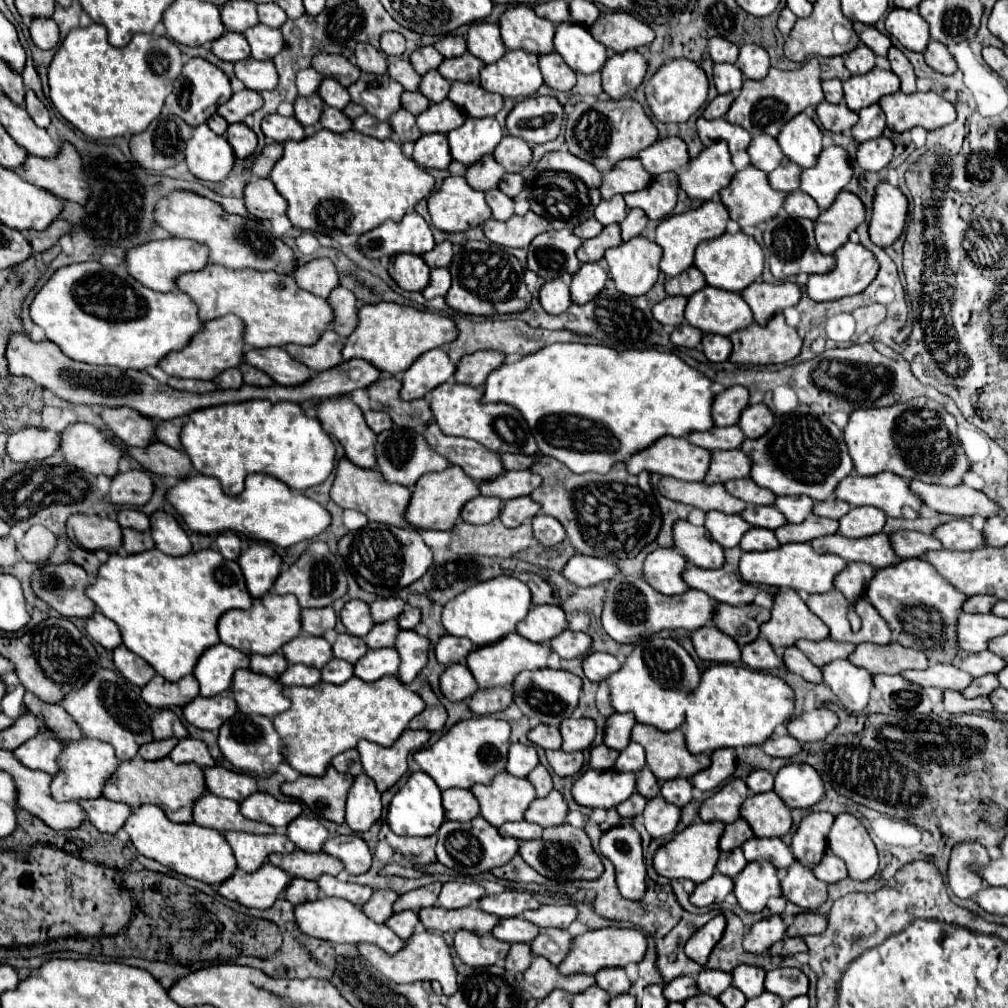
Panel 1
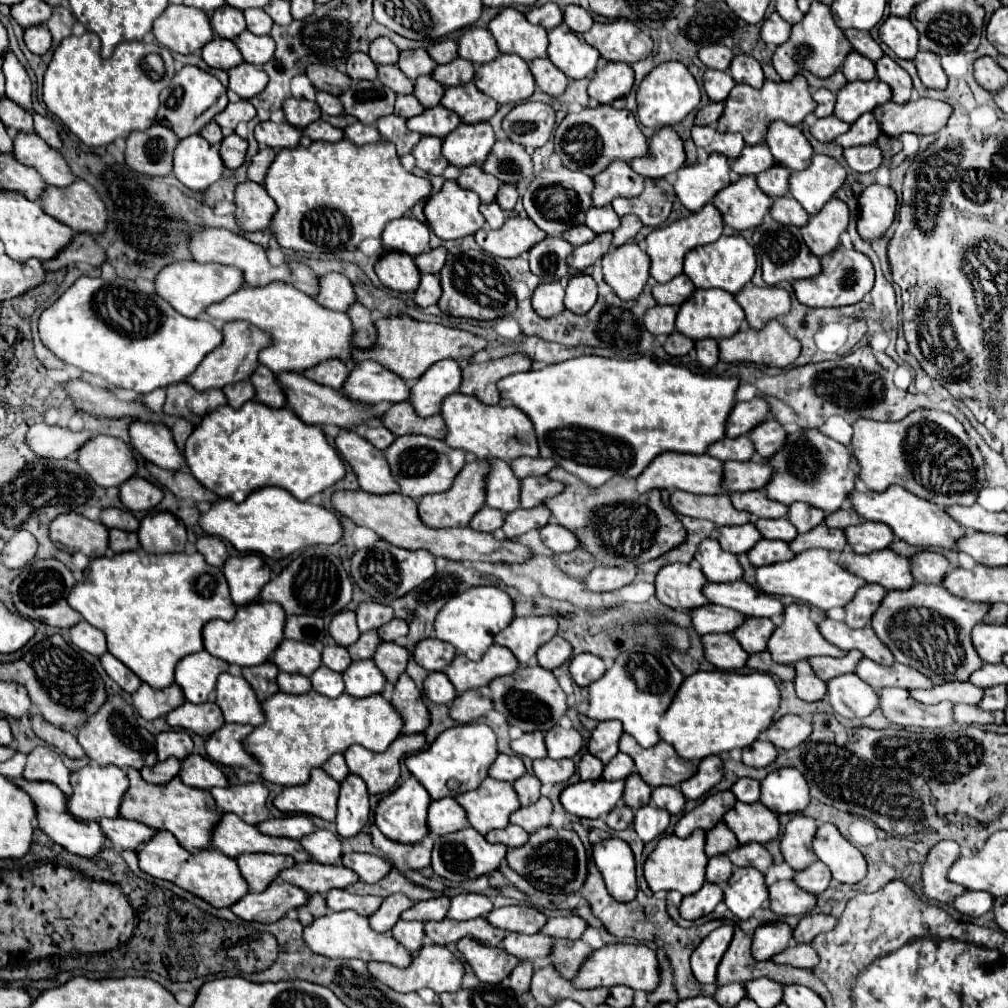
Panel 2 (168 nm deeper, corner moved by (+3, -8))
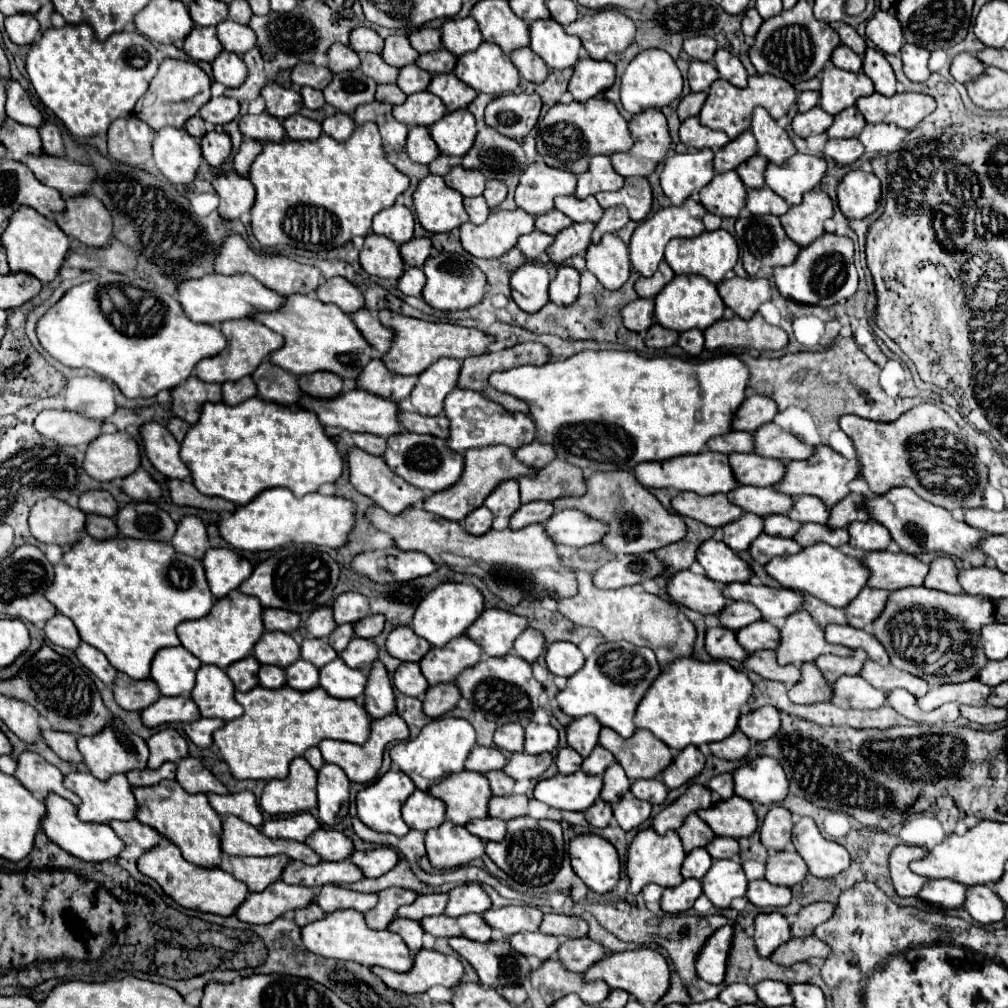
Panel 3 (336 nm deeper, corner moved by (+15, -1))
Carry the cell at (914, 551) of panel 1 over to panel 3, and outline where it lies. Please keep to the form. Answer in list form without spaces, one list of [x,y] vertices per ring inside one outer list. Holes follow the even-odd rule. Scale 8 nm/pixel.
[[[948,556],[936,558],[930,564],[930,572],[926,576],[924,586],[940,590],[940,592],[948,592],[948,594],[962,594],[964,592],[958,582],[958,568],[956,568],[954,560]]]

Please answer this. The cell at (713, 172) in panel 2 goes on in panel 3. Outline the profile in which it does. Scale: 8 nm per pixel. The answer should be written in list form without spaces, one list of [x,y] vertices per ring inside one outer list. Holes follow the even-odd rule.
[[[704,148],[666,158],[660,184],[674,206],[682,204],[694,190],[700,190],[714,178],[712,156],[714,152]]]

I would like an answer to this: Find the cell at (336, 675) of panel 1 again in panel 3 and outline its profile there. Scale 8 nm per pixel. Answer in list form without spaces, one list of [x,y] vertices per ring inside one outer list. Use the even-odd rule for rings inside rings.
[[[296,660],[286,668],[286,684],[298,692],[316,688],[318,668],[306,660]]]

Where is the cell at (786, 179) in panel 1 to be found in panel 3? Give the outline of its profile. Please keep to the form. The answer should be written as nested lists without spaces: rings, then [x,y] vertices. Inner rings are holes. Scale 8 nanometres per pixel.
[[[754,154],[752,158],[748,158],[744,164],[740,164],[736,168],[738,176],[742,178],[746,188],[762,188],[764,186],[764,168],[766,168],[768,160],[764,160],[764,156]]]

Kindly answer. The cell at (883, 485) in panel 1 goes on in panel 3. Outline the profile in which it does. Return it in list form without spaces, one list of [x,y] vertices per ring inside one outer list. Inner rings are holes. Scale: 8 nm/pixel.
[[[892,488],[884,496],[866,498],[866,506],[868,506],[870,516],[888,528],[888,532],[892,534],[892,540],[906,554],[920,556],[922,552],[940,552],[944,556],[956,556],[964,562],[970,562],[972,566],[986,564],[986,554],[978,548],[978,544],[984,540],[984,532],[980,532],[964,522],[954,520],[946,508],[940,508],[940,506],[920,498],[910,488]]]

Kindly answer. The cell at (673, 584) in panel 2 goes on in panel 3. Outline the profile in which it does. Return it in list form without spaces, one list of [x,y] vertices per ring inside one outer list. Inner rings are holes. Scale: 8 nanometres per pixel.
[[[690,570],[676,572],[668,582],[668,594],[678,606],[686,606],[704,616],[718,616],[728,606],[728,598],[722,594],[718,582],[698,576]]]

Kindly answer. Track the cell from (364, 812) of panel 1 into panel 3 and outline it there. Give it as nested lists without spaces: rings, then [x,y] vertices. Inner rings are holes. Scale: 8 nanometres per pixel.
[[[324,764],[318,770],[318,814],[328,826],[338,824],[348,814],[350,780],[336,764]]]

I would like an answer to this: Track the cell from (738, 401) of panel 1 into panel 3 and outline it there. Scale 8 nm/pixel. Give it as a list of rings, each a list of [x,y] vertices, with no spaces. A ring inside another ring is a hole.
[[[748,396],[744,400],[744,404],[742,404],[742,408],[736,412],[734,430],[756,432],[760,426],[772,422],[776,412],[778,412],[778,406],[776,406],[776,402],[772,398]]]

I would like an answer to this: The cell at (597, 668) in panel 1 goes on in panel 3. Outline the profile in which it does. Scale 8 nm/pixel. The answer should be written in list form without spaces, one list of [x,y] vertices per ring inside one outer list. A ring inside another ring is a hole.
[[[554,642],[546,650],[546,666],[556,676],[572,676],[584,666],[584,656],[572,642]]]

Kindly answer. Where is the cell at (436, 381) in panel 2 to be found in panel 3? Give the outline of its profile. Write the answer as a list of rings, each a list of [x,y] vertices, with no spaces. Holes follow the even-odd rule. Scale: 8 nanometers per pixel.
[[[444,358],[418,376],[418,384],[410,396],[418,414],[440,416],[444,412],[444,398],[456,388],[460,368],[460,360]]]

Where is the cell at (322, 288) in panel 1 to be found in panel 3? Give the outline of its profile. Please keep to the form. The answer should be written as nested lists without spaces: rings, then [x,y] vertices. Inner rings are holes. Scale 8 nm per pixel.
[[[340,276],[322,280],[320,288],[316,290],[316,298],[322,302],[336,304],[346,314],[354,314],[354,312],[366,308],[362,292],[352,282],[348,282],[346,278],[340,278]]]

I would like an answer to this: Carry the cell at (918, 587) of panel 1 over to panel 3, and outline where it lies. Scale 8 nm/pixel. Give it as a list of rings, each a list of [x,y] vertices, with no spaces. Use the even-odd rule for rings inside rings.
[[[902,588],[892,592],[884,616],[874,624],[874,636],[886,648],[892,664],[932,686],[960,684],[978,678],[988,658],[982,650],[980,630],[996,622],[994,602],[970,594],[946,594],[940,590]]]

